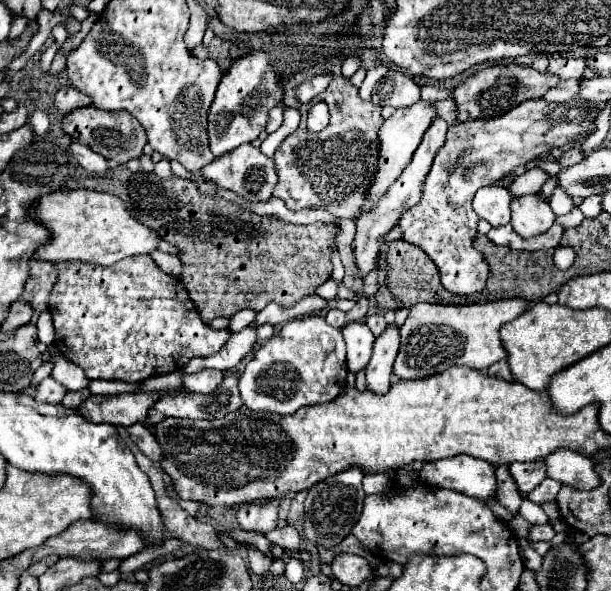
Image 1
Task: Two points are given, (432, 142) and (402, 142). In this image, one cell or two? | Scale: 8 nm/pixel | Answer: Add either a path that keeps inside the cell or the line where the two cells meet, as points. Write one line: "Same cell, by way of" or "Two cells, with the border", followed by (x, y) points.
Two cells, with the border (384, 194), (398, 179), (402, 170), (410, 163), (426, 130), (429, 130), (431, 123), (439, 117)

